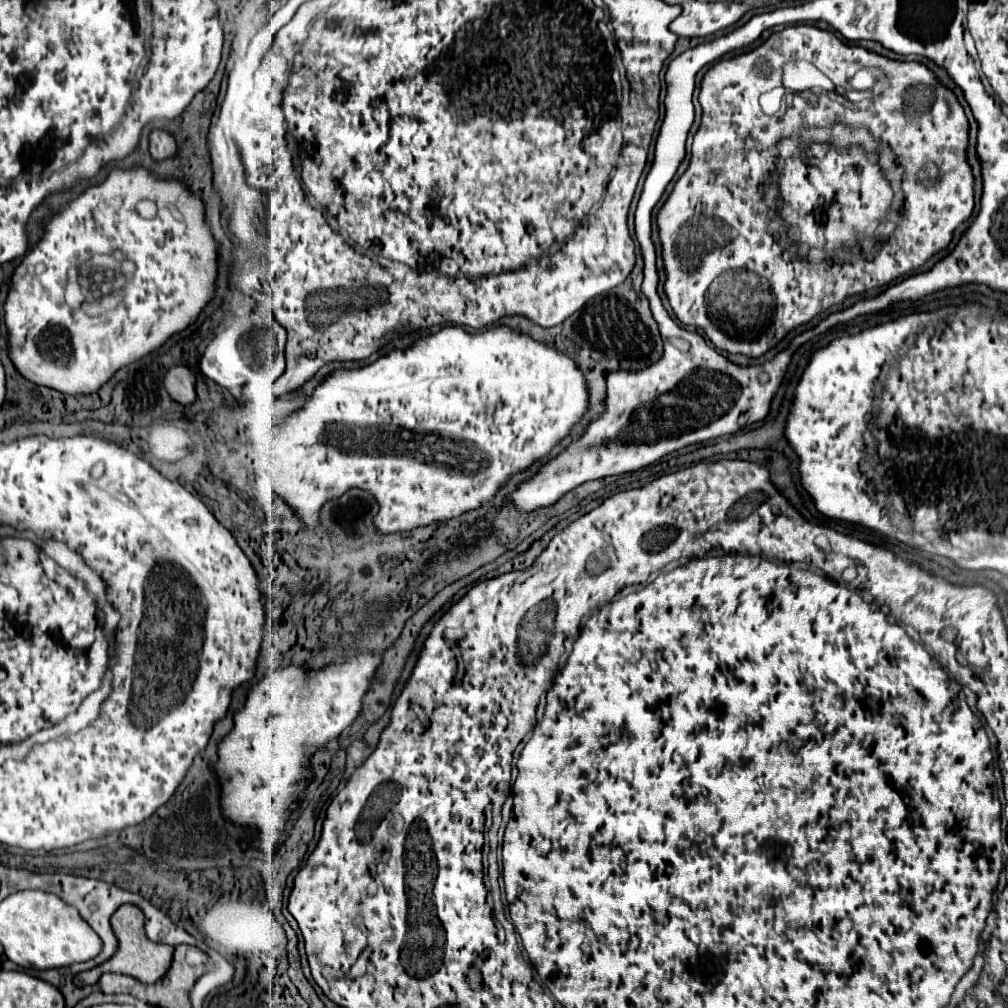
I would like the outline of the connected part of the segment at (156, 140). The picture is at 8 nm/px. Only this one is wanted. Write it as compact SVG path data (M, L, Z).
M151 131L151 157L155 161L165 161L177 155L175 139L165 131Z

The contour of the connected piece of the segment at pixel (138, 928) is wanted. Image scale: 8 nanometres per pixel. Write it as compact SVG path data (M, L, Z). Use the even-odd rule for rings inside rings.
M121 905L113 917L111 917L111 927L113 927L113 933L119 941L119 947L117 947L117 953L101 963L99 967L93 967L91 971L83 971L79 975L75 975L73 983L77 987L85 987L85 985L95 985L99 981L99 977L103 973L123 973L123 975L129 975L129 977L135 977L139 979L141 983L155 983L157 979L163 977L163 973L169 969L171 965L171 957L173 957L173 947L167 947L167 945L161 945L161 943L153 943L145 937L143 933L143 913L139 907L135 905Z

